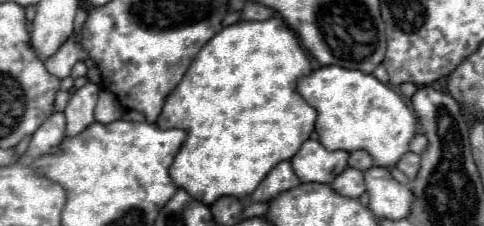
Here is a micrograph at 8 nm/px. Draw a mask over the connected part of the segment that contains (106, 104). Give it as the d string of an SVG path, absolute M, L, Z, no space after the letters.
M103 89L99 93L99 101L97 101L97 107L95 107L95 121L111 123L115 119L121 119L123 113L125 113L125 109L119 105L117 97L111 91Z

